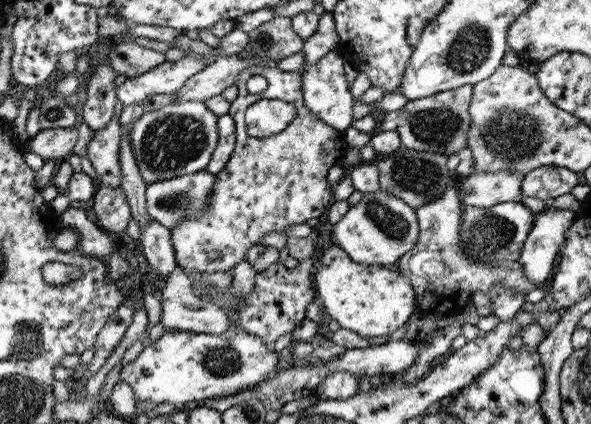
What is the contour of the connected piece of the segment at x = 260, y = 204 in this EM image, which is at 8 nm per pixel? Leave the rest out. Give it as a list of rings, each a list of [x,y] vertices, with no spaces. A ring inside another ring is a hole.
[[[323,11],[318,17],[317,28],[306,39],[302,40],[303,65],[297,70],[283,72],[277,67],[259,67],[252,65],[235,77],[234,85],[237,87],[237,96],[229,103],[227,114],[234,122],[235,144],[233,152],[229,155],[225,166],[214,174],[213,186],[210,188],[209,206],[207,210],[194,219],[181,219],[170,229],[169,238],[175,253],[176,266],[180,266],[186,274],[207,272],[229,272],[235,264],[245,259],[245,251],[254,243],[261,240],[270,232],[284,232],[288,226],[303,224],[309,218],[317,218],[324,214],[332,202],[332,187],[325,180],[327,170],[336,164],[347,148],[344,141],[344,131],[331,129],[320,118],[309,112],[303,104],[301,90],[301,74],[305,68],[319,62],[319,58],[336,49],[338,36],[334,27],[331,13]],[[252,76],[261,76],[266,80],[266,88],[258,94],[251,94],[245,87],[245,82]],[[277,99],[293,104],[295,116],[287,126],[265,138],[249,136],[244,129],[244,110],[257,100]]]

